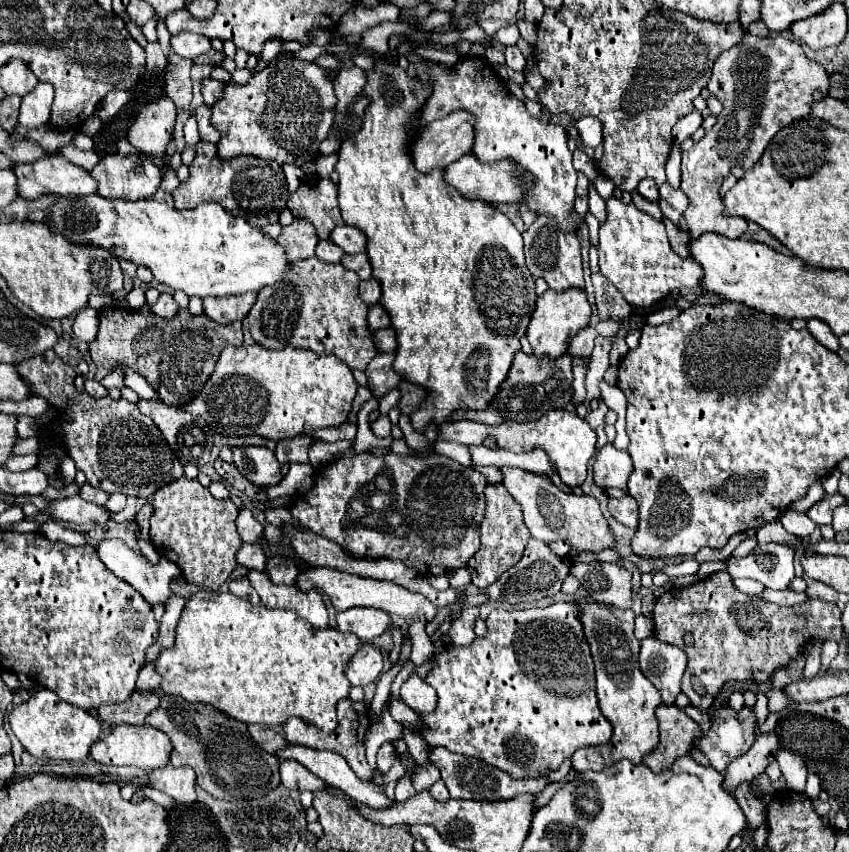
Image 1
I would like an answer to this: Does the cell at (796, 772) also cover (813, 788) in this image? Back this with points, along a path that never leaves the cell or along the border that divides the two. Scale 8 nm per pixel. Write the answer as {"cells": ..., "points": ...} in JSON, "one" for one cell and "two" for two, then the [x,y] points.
{"cells":"two","points":[[804,792],[809,771]]}

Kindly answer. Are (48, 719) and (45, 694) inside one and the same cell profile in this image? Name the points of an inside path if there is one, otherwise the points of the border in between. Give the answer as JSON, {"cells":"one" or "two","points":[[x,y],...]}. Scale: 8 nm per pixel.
{"cells":"one","points":[[36,713]]}

